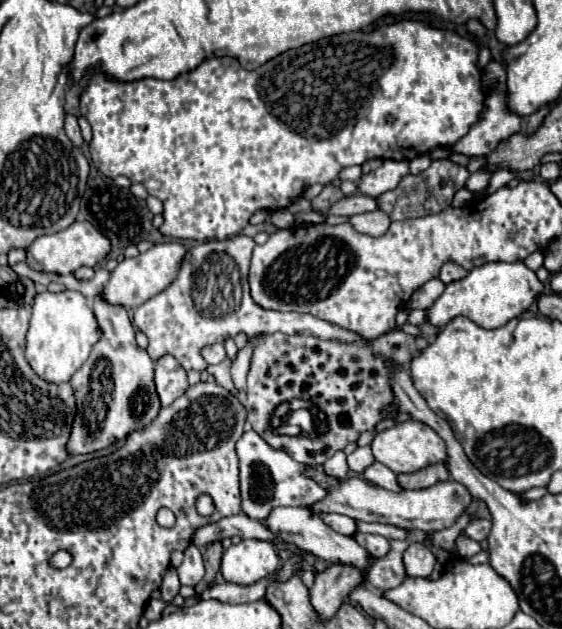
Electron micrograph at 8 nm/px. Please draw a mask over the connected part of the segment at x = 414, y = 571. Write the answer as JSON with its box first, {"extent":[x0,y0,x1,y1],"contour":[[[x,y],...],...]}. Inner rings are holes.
{"extent":[403,543,435,577],"contour":[[[413,543],[403,553],[403,565],[409,577],[429,577],[435,567],[435,555],[423,543]]]}

